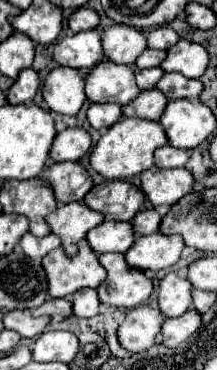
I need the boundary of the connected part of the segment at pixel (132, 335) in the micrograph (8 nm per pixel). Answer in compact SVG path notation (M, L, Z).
M139 305L131 309L125 321L119 325L119 343L131 353L145 351L155 345L155 337L163 327L163 313L149 305Z

